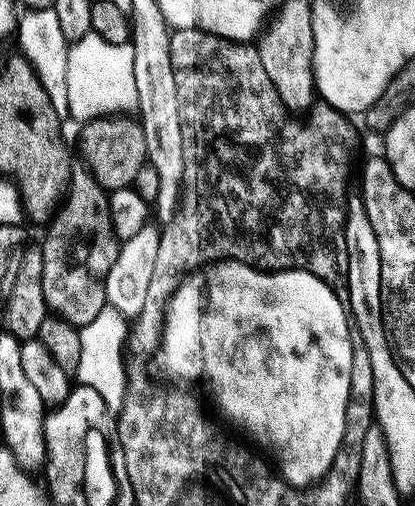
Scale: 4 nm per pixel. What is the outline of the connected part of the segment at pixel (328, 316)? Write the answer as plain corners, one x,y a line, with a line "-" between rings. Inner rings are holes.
217,261
203,271
190,275
181,282
167,305
170,307
168,322
164,325
165,337
168,338
170,355
173,361
186,362
187,368
200,373
208,373
208,381
212,381
212,389
216,389
216,397
224,401
226,415
233,422
236,421
257,441
258,444
268,444
270,452
276,456
279,476
283,477
294,487
312,487
321,481
328,473
328,468
340,450
346,427
348,414
348,399
352,396
352,332
350,317
346,312
346,305
336,292
322,279
305,269
286,269
283,271
265,271
245,265
243,261

